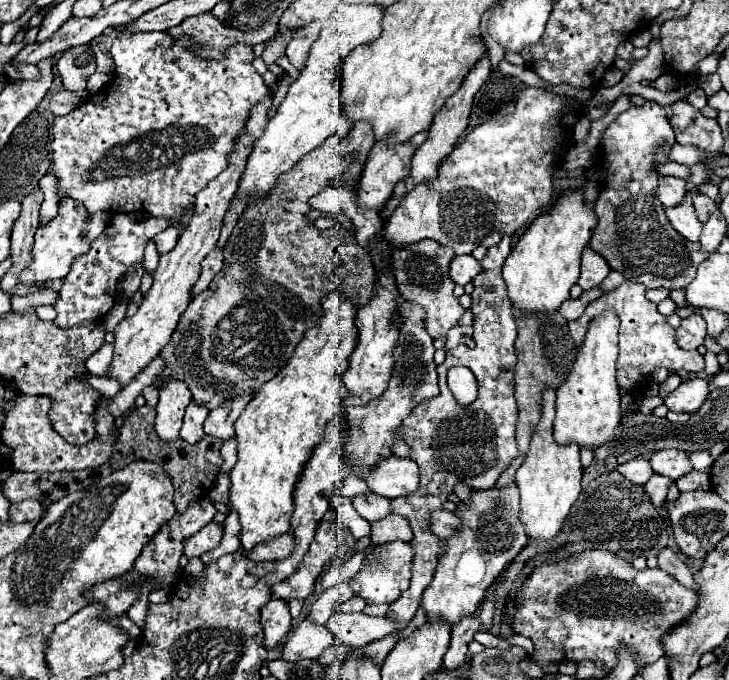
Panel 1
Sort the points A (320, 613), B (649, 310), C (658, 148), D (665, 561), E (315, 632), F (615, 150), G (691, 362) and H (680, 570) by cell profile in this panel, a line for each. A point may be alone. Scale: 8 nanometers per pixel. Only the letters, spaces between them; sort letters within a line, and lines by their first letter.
A
B G
C F
D H
E

